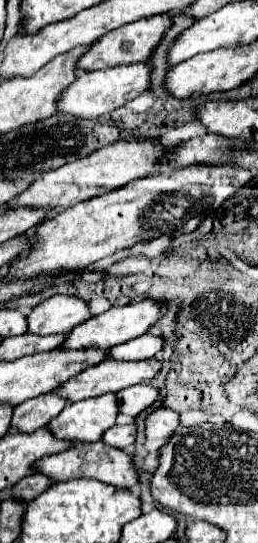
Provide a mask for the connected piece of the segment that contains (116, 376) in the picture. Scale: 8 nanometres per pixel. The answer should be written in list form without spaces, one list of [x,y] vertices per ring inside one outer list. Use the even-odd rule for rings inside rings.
[[[109,358],[101,366],[83,370],[81,374],[77,374],[77,378],[65,382],[65,386],[59,386],[55,392],[65,394],[69,402],[75,402],[75,400],[119,392],[123,388],[149,382],[159,374],[159,370],[161,370],[159,360],[123,362],[123,360]]]

